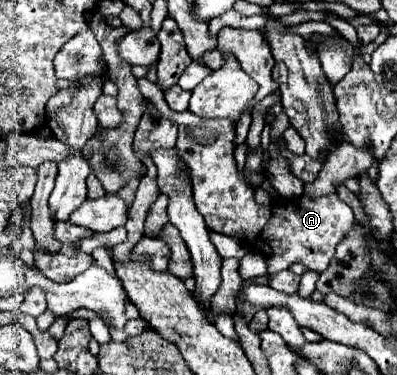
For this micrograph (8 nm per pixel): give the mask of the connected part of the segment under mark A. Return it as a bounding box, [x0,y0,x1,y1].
[175,110,355,274]

